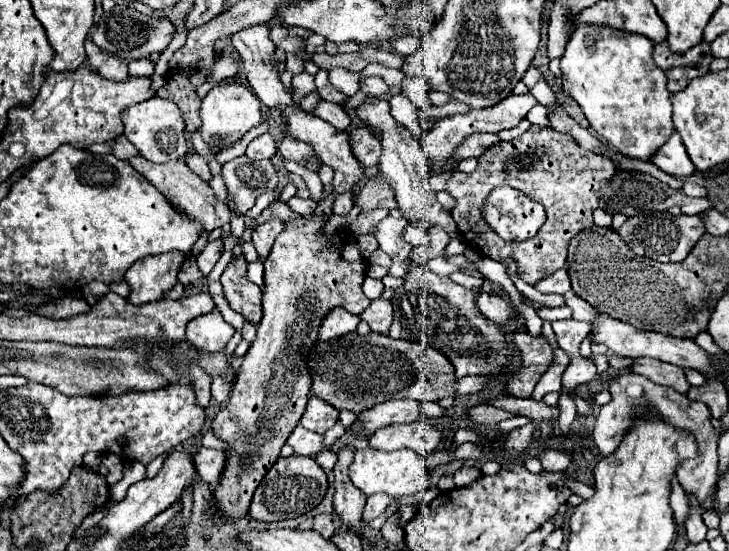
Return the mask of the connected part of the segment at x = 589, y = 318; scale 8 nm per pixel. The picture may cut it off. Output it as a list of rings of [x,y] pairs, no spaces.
[[[574,294],[572,297],[565,299],[565,304],[572,309],[573,319],[576,319],[577,321],[585,321],[588,323],[592,323],[592,321],[594,321],[594,308],[577,295]]]

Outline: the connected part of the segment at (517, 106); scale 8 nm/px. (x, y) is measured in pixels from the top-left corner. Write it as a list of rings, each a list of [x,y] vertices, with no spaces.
[[[530,93],[526,95],[508,95],[508,99],[496,103],[494,107],[484,107],[484,109],[468,109],[466,113],[460,113],[460,115],[448,115],[444,119],[440,119],[436,123],[436,127],[426,133],[422,137],[422,151],[426,153],[428,157],[428,163],[434,167],[434,165],[440,165],[442,159],[446,159],[468,135],[476,133],[476,131],[482,131],[482,133],[496,133],[500,129],[508,129],[508,127],[516,127],[520,119],[526,117],[526,113],[536,105],[536,99],[532,99]]]

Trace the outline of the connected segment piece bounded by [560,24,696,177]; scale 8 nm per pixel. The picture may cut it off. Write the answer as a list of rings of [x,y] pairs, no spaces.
[[[580,25],[560,59],[562,87],[582,107],[590,129],[604,137],[618,153],[640,161],[652,159],[658,169],[672,177],[690,177],[696,169],[680,135],[674,133],[670,91],[666,89],[664,71],[654,63],[653,49],[654,43],[640,34]]]

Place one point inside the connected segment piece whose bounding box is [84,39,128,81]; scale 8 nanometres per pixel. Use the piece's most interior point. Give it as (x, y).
(108, 66)

